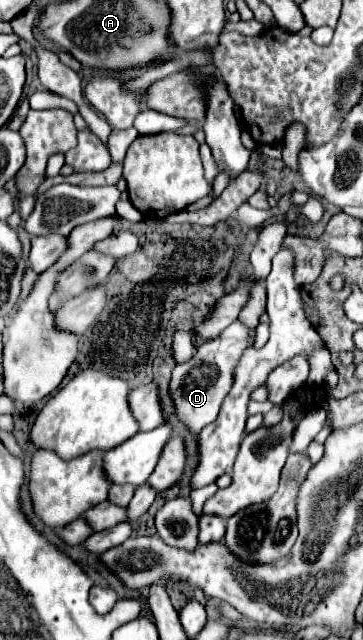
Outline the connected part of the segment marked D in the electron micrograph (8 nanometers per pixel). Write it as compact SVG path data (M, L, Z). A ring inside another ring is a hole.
M235 320L231 326L227 326L217 338L201 344L195 352L195 356L183 364L177 364L173 368L171 378L171 396L177 408L177 416L183 424L187 424L193 432L203 430L207 424L215 420L219 414L219 408L223 404L223 398L227 396L227 390L231 390L233 384L233 372L239 364L243 352L255 344L255 338L251 338L251 330Z

